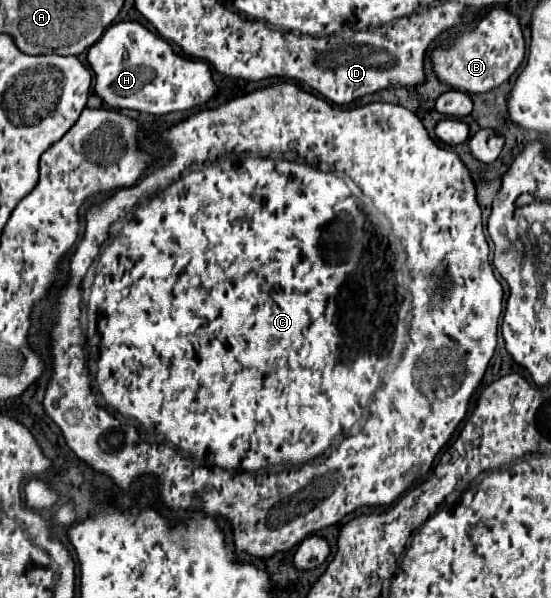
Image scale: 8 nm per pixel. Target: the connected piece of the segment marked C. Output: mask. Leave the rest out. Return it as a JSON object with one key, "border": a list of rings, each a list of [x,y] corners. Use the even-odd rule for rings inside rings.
{"border":[[[283,82],[283,84],[275,84],[275,86],[269,86],[269,88],[263,88],[263,90],[255,90],[255,92],[251,92],[251,94],[245,94],[245,96],[239,96],[239,98],[233,98],[233,100],[231,100],[231,102],[227,102],[227,104],[223,104],[223,106],[219,106],[219,108],[215,108],[215,110],[203,110],[203,112],[197,112],[197,114],[193,114],[193,116],[189,116],[189,118],[187,118],[187,120],[183,120],[183,122],[181,122],[181,124],[177,124],[177,126],[173,126],[173,128],[169,128],[169,130],[165,130],[165,132],[163,132],[163,134],[161,134],[161,136],[159,136],[159,138],[161,138],[161,140],[163,140],[163,142],[165,142],[165,144],[167,144],[167,146],[171,146],[171,150],[173,150],[173,152],[175,152],[175,156],[173,156],[173,160],[171,160],[171,162],[169,162],[169,164],[167,164],[167,166],[163,166],[163,168],[161,168],[161,170],[153,170],[153,172],[151,172],[151,174],[149,174],[149,176],[147,176],[147,178],[145,178],[145,180],[141,180],[141,182],[139,182],[139,184],[135,184],[135,186],[131,186],[131,188],[121,188],[121,190],[117,190],[117,192],[115,192],[115,194],[113,194],[113,196],[111,196],[111,198],[109,198],[109,200],[107,200],[107,202],[103,202],[103,204],[101,204],[101,206],[95,206],[95,208],[91,208],[91,210],[89,210],[89,214],[87,214],[87,226],[85,226],[85,234],[83,234],[83,240],[81,240],[81,242],[79,242],[79,246],[77,246],[77,250],[75,250],[75,254],[73,254],[73,256],[71,256],[71,280],[69,280],[69,284],[67,284],[67,286],[65,286],[65,288],[63,288],[63,292],[61,292],[61,296],[59,296],[59,302],[57,302],[57,306],[55,306],[55,312],[53,312],[53,320],[51,320],[51,324],[53,324],[53,326],[51,326],[51,330],[49,330],[49,334],[51,334],[51,338],[53,338],[53,342],[51,342],[51,356],[53,356],[53,376],[51,376],[51,380],[49,380],[49,384],[47,384],[47,390],[45,390],[45,400],[43,400],[43,406],[45,406],[45,412],[47,412],[47,414],[49,414],[49,418],[51,418],[51,420],[53,420],[53,422],[55,422],[55,424],[57,424],[57,426],[59,426],[59,428],[61,428],[61,430],[63,430],[63,436],[65,436],[65,440],[67,440],[67,444],[69,444],[69,448],[71,448],[71,450],[73,450],[73,452],[75,452],[75,454],[77,454],[77,456],[79,456],[79,458],[81,458],[81,460],[85,460],[85,462],[87,462],[87,464],[89,464],[89,466],[91,466],[91,468],[93,468],[93,470],[97,470],[97,472],[103,472],[103,474],[107,474],[107,476],[109,476],[109,478],[111,478],[111,480],[113,480],[113,482],[115,482],[115,484],[117,484],[117,486],[119,486],[119,488],[123,488],[123,490],[127,490],[127,488],[129,488],[129,486],[131,486],[131,484],[133,484],[133,482],[135,482],[135,478],[139,478],[139,476],[143,476],[143,474],[151,474],[151,476],[155,476],[155,478],[157,478],[157,484],[159,484],[159,494],[161,494],[161,498],[163,498],[163,502],[165,502],[165,504],[167,504],[167,506],[169,506],[169,508],[173,508],[173,510],[183,510],[183,508],[195,508],[195,510],[201,510],[201,512],[203,512],[203,514],[207,514],[207,516],[215,516],[215,514],[219,514],[219,516],[225,516],[225,518],[227,518],[227,520],[229,520],[229,524],[231,524],[231,526],[233,526],[233,536],[235,536],[235,550],[243,550],[243,552],[249,552],[249,554],[253,554],[253,556],[257,556],[257,558],[269,558],[269,556],[273,556],[273,554],[275,554],[275,552],[285,552],[285,550],[291,550],[291,548],[293,548],[293,546],[295,546],[295,544],[299,544],[299,542],[301,542],[301,540],[303,540],[303,538],[307,538],[307,536],[309,536],[309,534],[313,534],[313,532],[319,532],[319,530],[321,530],[321,528],[327,528],[327,526],[331,526],[331,524],[335,524],[335,522],[339,522],[339,520],[341,520],[341,518],[343,518],[343,516],[347,516],[347,514],[351,514],[351,512],[355,512],[355,510],[357,510],[357,508],[363,508],[363,506],[371,506],[371,508],[373,508],[373,506],[387,506],[387,504],[393,504],[393,502],[395,502],[395,500],[397,500],[397,498],[399,498],[399,496],[401,496],[401,494],[403,494],[403,492],[405,492],[405,490],[407,490],[407,488],[409,488],[409,486],[411,486],[411,484],[413,484],[413,482],[417,482],[417,480],[421,480],[421,478],[423,478],[423,476],[425,476],[425,474],[427,474],[427,472],[429,472],[429,468],[431,468],[431,464],[433,464],[433,460],[435,460],[435,456],[437,456],[437,454],[439,454],[439,450],[441,450],[441,448],[443,448],[443,446],[445,446],[445,444],[447,444],[447,442],[449,442],[449,438],[451,438],[451,436],[453,436],[453,432],[455,432],[455,428],[457,428],[457,426],[459,426],[459,422],[461,422],[461,420],[463,420],[463,418],[465,418],[465,414],[467,414],[467,406],[469,406],[469,398],[471,398],[471,394],[473,394],[473,392],[475,392],[475,388],[477,388],[477,386],[479,386],[479,382],[481,382],[481,378],[483,378],[483,374],[485,374],[485,368],[487,368],[487,364],[489,364],[489,360],[491,360],[491,358],[493,358],[493,352],[495,352],[495,346],[497,346],[497,320],[499,320],[499,314],[501,314],[501,308],[503,308],[503,288],[501,288],[501,284],[499,284],[499,280],[497,280],[497,278],[495,278],[495,276],[493,276],[493,268],[491,268],[491,264],[489,264],[489,244],[487,244],[487,238],[485,238],[485,234],[483,234],[483,224],[481,224],[481,208],[479,208],[479,204],[477,204],[477,198],[475,198],[475,184],[473,184],[473,178],[471,178],[471,174],[469,174],[469,170],[467,170],[467,168],[465,168],[465,164],[463,164],[463,162],[461,162],[461,158],[459,158],[459,156],[457,156],[457,154],[455,154],[455,152],[453,152],[453,150],[447,150],[447,148],[441,148],[441,146],[437,146],[437,142],[435,142],[435,140],[431,140],[431,136],[429,136],[429,134],[427,134],[427,130],[425,130],[425,126],[423,126],[423,124],[421,124],[421,120],[419,120],[419,118],[417,118],[417,116],[415,116],[415,114],[413,114],[413,112],[411,112],[411,110],[407,110],[407,108],[403,108],[403,106],[397,106],[397,104],[385,104],[385,102],[375,102],[375,104],[367,104],[367,106],[361,106],[361,108],[351,108],[351,110],[341,110],[341,108],[337,108],[337,106],[331,106],[331,104],[329,104],[329,102],[327,102],[327,100],[323,100],[323,98],[317,98],[317,96],[313,96],[313,94],[309,94],[309,92],[305,92],[305,90],[301,90],[301,88],[297,88],[297,86],[293,86],[293,84],[285,84],[285,82]],[[231,152],[247,152],[247,156],[227,156],[227,154],[231,154]],[[211,160],[217,160],[217,162],[215,162],[215,164],[217,164],[217,170],[213,170],[213,171],[211,171],[211,170],[210,170],[210,171],[209,171],[209,172],[207,172],[207,173],[208,173],[208,175],[209,175],[209,176],[207,176],[207,174],[206,174],[206,170],[205,170],[205,168],[203,168],[203,172],[191,172],[191,174],[183,174],[183,178],[181,178],[181,180],[177,180],[177,182],[173,182],[173,184],[171,184],[171,180],[175,180],[175,176],[179,176],[179,172],[183,172],[183,168],[187,168],[187,170],[189,170],[189,168],[191,168],[191,164],[195,164],[195,166],[197,166],[197,164],[211,164]],[[125,216],[127,216],[127,218],[125,218],[125,220],[123,220],[123,222],[121,222],[121,224],[119,224],[119,230],[117,230],[117,234],[113,234],[113,238],[111,238],[111,244],[107,244],[107,246],[105,246],[105,248],[103,248],[103,252],[101,252],[101,260],[99,260],[99,264],[97,264],[97,276],[95,276],[95,282],[93,282],[93,286],[91,286],[91,298],[89,298],[89,302],[87,302],[87,318],[89,318],[89,326],[87,326],[87,348],[89,348],[89,358],[91,358],[91,362],[93,362],[93,364],[95,364],[95,368],[97,368],[97,370],[95,370],[95,382],[97,382],[97,388],[99,388],[99,392],[101,392],[101,396],[103,396],[103,400],[105,400],[105,404],[107,404],[107,408],[111,408],[111,410],[113,410],[113,412],[119,412],[119,414],[121,414],[121,416],[123,416],[123,418],[127,418],[127,420],[135,420],[135,422],[137,422],[137,424],[139,424],[139,426],[141,426],[141,428],[145,428],[145,430],[147,430],[147,432],[151,432],[151,426],[153,426],[153,432],[161,432],[161,434],[163,434],[163,436],[165,436],[165,440],[169,440],[169,442],[171,442],[171,444],[175,444],[175,446],[177,446],[177,448],[181,448],[181,450],[185,450],[185,452],[187,452],[187,456],[191,456],[191,458],[201,458],[201,460],[205,460],[205,462],[207,462],[207,464],[213,464],[213,466],[219,466],[219,468],[207,468],[207,464],[199,464],[199,460],[195,460],[195,464],[191,464],[191,460],[187,460],[187,456],[179,456],[179,452],[175,452],[175,448],[167,448],[167,444],[147,444],[147,440],[143,440],[143,436],[139,436],[139,432],[135,432],[135,428],[131,428],[131,424],[127,424],[127,420],[119,420],[119,416],[111,416],[111,412],[107,412],[107,408],[103,408],[103,406],[99,406],[99,404],[95,404],[95,396],[91,396],[91,392],[95,392],[95,390],[93,390],[93,386],[91,386],[91,371],[90,371],[90,369],[89,369],[89,366],[88,366],[88,363],[87,363],[87,359],[88,359],[88,352],[87,352],[87,349],[86,349],[86,337],[85,337],[85,335],[84,335],[84,332],[83,332],[83,328],[81,328],[81,327],[80,327],[80,326],[81,326],[81,324],[79,324],[79,318],[81,318],[81,315],[82,315],[82,312],[83,312],[83,309],[84,309],[84,305],[85,305],[85,302],[84,302],[84,301],[83,301],[83,290],[82,290],[82,288],[81,288],[81,282],[83,282],[83,278],[85,278],[85,274],[87,274],[87,270],[89,270],[89,266],[91,266],[91,260],[95,260],[95,258],[96,258],[96,257],[97,257],[97,256],[98,256],[98,255],[99,255],[99,253],[100,253],[100,245],[101,245],[101,244],[103,244],[103,240],[107,240],[107,239],[108,239],[108,238],[109,238],[109,229],[110,229],[110,228],[111,228],[111,226],[113,226],[113,224],[117,224],[117,222],[119,222],[119,219],[122,219],[122,218],[123,218],[123,217],[125,217]],[[365,222],[367,222],[367,226],[371,226],[371,224],[375,224],[375,226],[377,226],[377,228],[379,228],[379,230],[393,230],[393,232],[395,232],[395,234],[397,234],[397,236],[399,236],[399,240],[401,240],[401,242],[403,242],[403,244],[401,244],[401,242],[375,242],[375,248],[373,248],[373,246],[369,246],[369,240],[367,240],[367,236],[365,236]],[[281,462],[283,462],[283,464],[287,464],[287,462],[289,462],[289,464],[303,464],[303,462],[311,462],[311,464],[307,464],[307,466],[299,466],[299,468],[283,468],[283,470],[277,470],[277,468],[271,468],[271,472],[257,472],[257,470],[259,470],[259,468],[269,468],[269,466],[277,466],[277,464],[281,464]],[[223,468],[225,468],[225,470],[243,470],[243,472],[251,472],[251,474],[239,474],[239,472],[223,472]]]}

